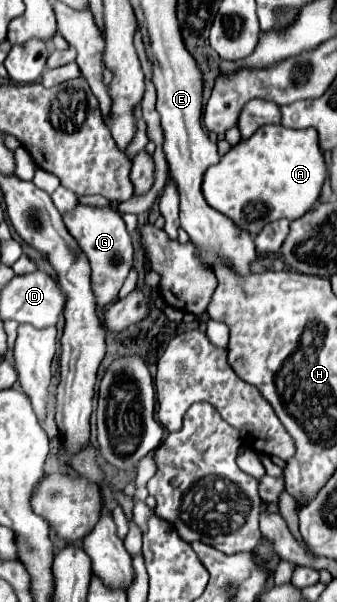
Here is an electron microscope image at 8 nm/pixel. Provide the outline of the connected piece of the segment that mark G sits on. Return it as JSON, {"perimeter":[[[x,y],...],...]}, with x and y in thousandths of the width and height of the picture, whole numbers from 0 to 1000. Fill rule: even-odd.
{"perimeter":[[[231,339],[214,352],[196,352],[184,362],[190,362],[202,385],[226,395],[231,409],[249,415],[249,422],[267,432],[273,482],[285,488],[291,512],[332,505],[350,495],[350,482],[362,478],[362,472],[392,445],[392,422],[398,422],[392,395],[374,382],[362,359],[350,362],[350,352],[338,352],[326,342],[285,346],[285,342]]]}

